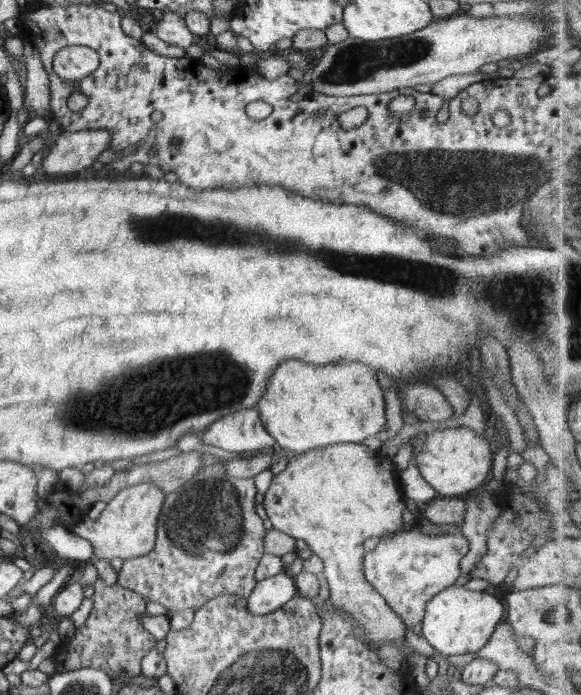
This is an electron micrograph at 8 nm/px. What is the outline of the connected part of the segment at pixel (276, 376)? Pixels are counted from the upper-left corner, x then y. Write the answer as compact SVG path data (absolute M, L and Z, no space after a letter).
M298 359L283 360L282 364L277 364L274 372L271 372L264 392L256 404L256 408L259 410L259 417L261 418L262 424L264 424L267 431L275 438L275 442L282 448L292 450L296 454L338 443L362 443L364 439L370 436L378 436L378 433L382 432L384 428L387 429L386 418L384 417L384 390L378 385L375 372L372 372L372 369L368 365L360 364L360 362L338 361L319 365L307 363Z

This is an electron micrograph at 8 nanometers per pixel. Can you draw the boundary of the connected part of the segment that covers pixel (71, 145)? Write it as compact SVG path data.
M109 130L63 132L56 143L46 149L39 175L51 178L72 177L75 173L89 173L90 165L109 148Z

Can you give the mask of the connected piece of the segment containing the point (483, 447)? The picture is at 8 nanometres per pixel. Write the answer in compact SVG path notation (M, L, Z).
M470 427L435 430L426 433L421 452L413 446L413 461L417 462L420 474L438 493L446 497L468 494L484 484L493 465L494 453L483 435L476 434Z

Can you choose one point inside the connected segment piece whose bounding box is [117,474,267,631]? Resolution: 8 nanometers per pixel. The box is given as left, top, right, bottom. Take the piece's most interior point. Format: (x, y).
(209, 541)

